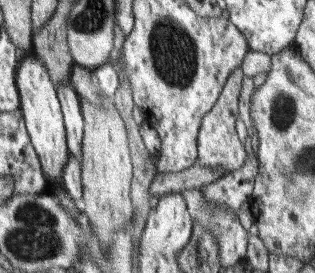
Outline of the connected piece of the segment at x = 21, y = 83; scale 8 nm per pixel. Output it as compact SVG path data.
M34 53L21 56L16 73L16 86L20 93L20 109L24 117L25 128L41 163L41 169L51 188L64 188L62 175L64 175L64 167L68 163L69 149L61 103L47 69L44 68L43 62L34 56Z

